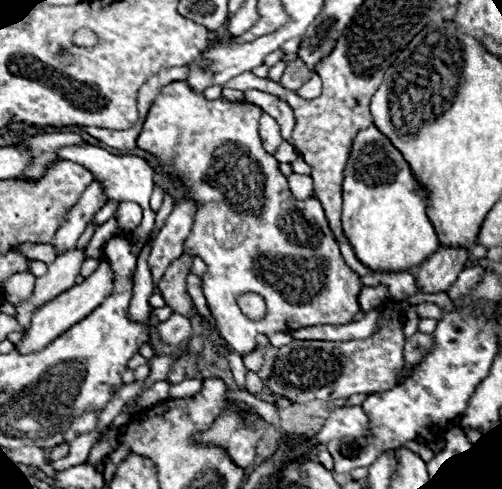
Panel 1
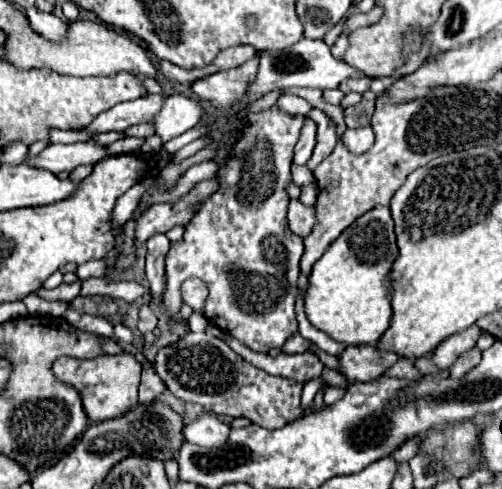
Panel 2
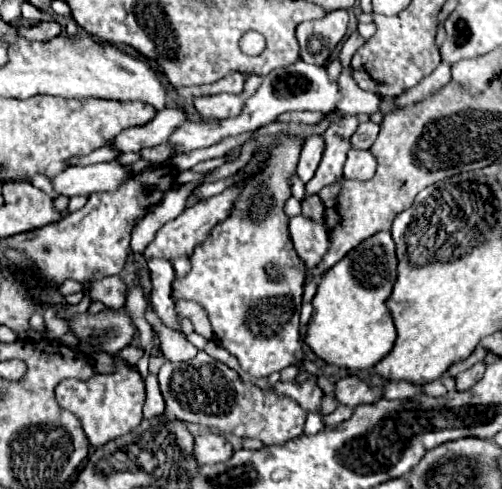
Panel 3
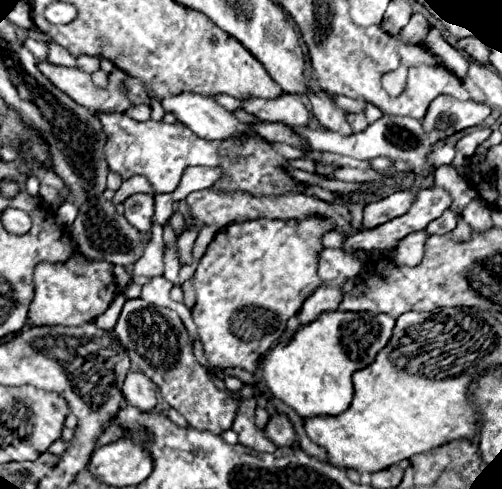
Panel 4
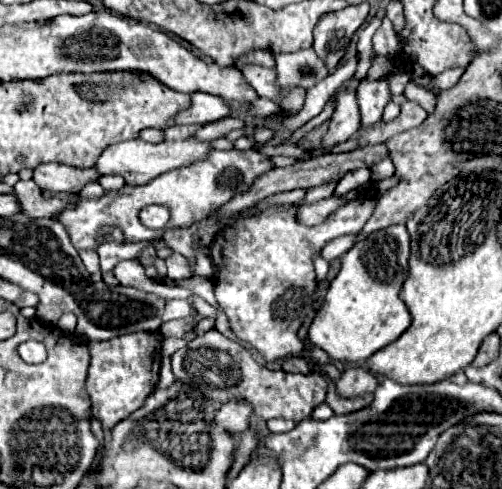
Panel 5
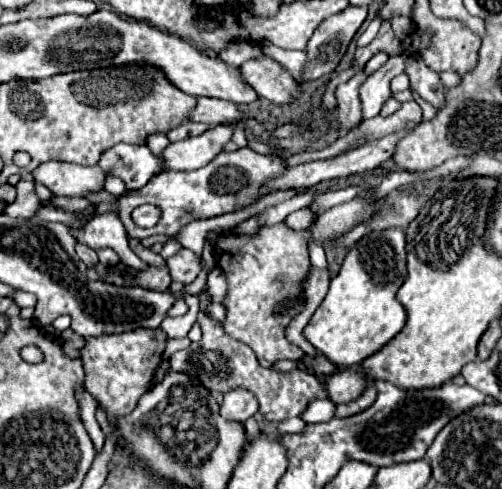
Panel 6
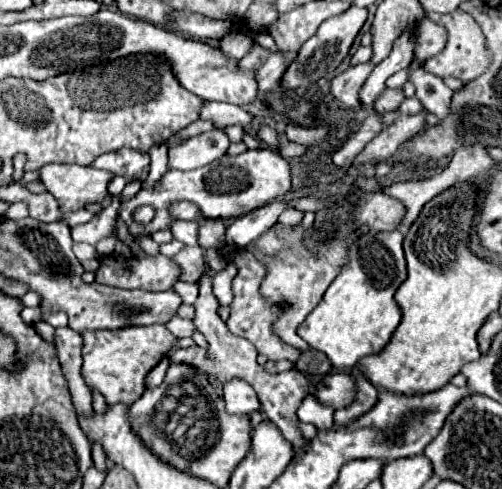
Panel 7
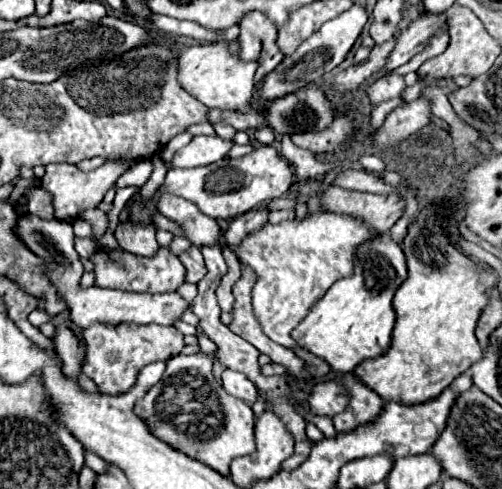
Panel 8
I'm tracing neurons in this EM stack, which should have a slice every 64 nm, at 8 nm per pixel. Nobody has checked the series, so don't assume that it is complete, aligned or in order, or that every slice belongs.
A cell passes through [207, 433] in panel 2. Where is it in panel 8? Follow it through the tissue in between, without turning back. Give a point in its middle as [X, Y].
[236, 383]

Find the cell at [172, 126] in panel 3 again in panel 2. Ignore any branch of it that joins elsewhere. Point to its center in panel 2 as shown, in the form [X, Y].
[143, 111]

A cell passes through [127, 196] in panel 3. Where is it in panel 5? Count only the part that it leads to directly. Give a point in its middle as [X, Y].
[191, 194]

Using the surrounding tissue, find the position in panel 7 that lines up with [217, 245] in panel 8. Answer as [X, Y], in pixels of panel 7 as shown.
[219, 243]

